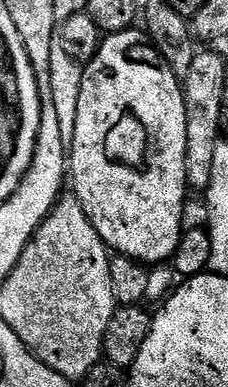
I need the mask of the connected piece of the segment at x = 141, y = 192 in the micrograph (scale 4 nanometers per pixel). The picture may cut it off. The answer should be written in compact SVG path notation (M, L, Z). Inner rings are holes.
M130 28L110 34L101 43L96 56L84 67L82 87L79 88L78 118L75 120L73 149L67 154L67 170L71 175L71 190L83 204L89 222L99 232L110 251L122 258L134 258L136 262L146 264L165 264L172 259L183 233L181 221L185 218L185 192L187 193L187 109L184 107L185 91L173 68L162 58L153 46L147 33L137 28Z

